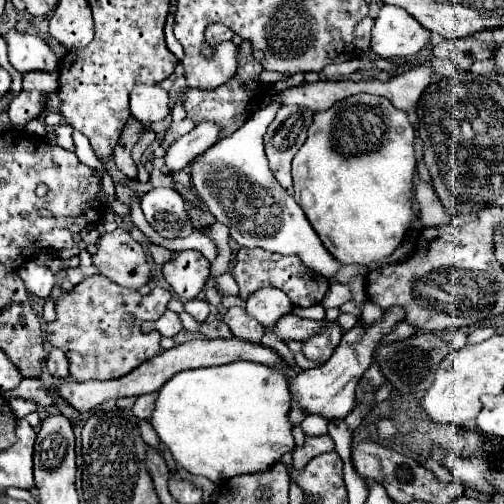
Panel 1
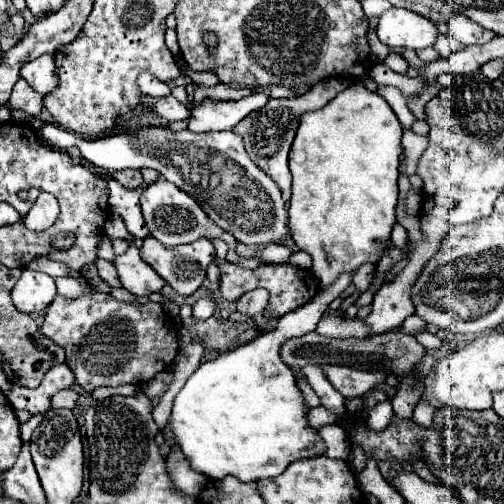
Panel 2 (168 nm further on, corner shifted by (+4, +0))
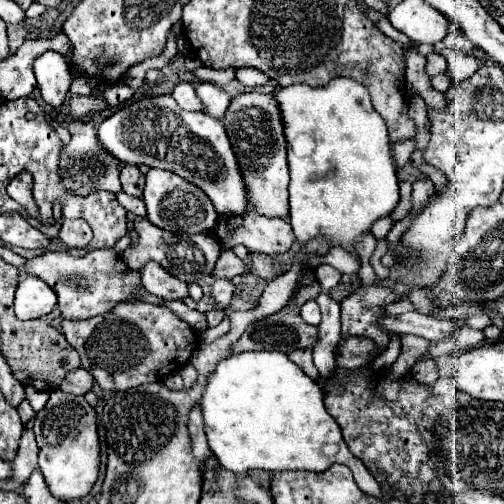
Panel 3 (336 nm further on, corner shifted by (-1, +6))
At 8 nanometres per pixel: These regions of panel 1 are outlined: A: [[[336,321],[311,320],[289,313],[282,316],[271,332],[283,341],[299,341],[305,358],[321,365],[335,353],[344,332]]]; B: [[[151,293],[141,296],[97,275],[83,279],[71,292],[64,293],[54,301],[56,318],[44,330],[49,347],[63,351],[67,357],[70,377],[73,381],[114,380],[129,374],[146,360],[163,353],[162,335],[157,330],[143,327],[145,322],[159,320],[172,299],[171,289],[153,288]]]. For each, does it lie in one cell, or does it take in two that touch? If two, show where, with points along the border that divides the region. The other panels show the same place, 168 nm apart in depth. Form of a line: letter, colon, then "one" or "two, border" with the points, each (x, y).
A: two, border (327, 320), (318, 333), (306, 338), (303, 343)
B: one

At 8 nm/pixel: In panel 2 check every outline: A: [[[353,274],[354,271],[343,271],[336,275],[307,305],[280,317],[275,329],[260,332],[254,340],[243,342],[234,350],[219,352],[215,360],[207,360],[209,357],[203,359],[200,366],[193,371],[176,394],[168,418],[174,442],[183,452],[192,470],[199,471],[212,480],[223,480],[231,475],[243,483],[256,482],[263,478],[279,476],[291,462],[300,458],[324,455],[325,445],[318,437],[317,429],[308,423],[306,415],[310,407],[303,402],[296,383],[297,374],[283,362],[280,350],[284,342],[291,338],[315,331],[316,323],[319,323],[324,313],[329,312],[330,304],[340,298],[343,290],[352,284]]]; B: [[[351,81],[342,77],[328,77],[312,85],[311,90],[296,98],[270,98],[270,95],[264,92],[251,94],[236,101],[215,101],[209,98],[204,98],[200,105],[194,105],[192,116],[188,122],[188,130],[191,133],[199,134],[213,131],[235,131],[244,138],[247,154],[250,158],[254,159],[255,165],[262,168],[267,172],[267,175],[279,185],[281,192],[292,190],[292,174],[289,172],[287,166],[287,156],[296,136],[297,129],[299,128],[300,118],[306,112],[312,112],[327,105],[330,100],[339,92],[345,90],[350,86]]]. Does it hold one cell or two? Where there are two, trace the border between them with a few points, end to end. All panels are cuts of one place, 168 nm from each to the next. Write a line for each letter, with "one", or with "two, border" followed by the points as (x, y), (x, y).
A: one
B: two, border (270, 98), (260, 109), (249, 113), (234, 130)

